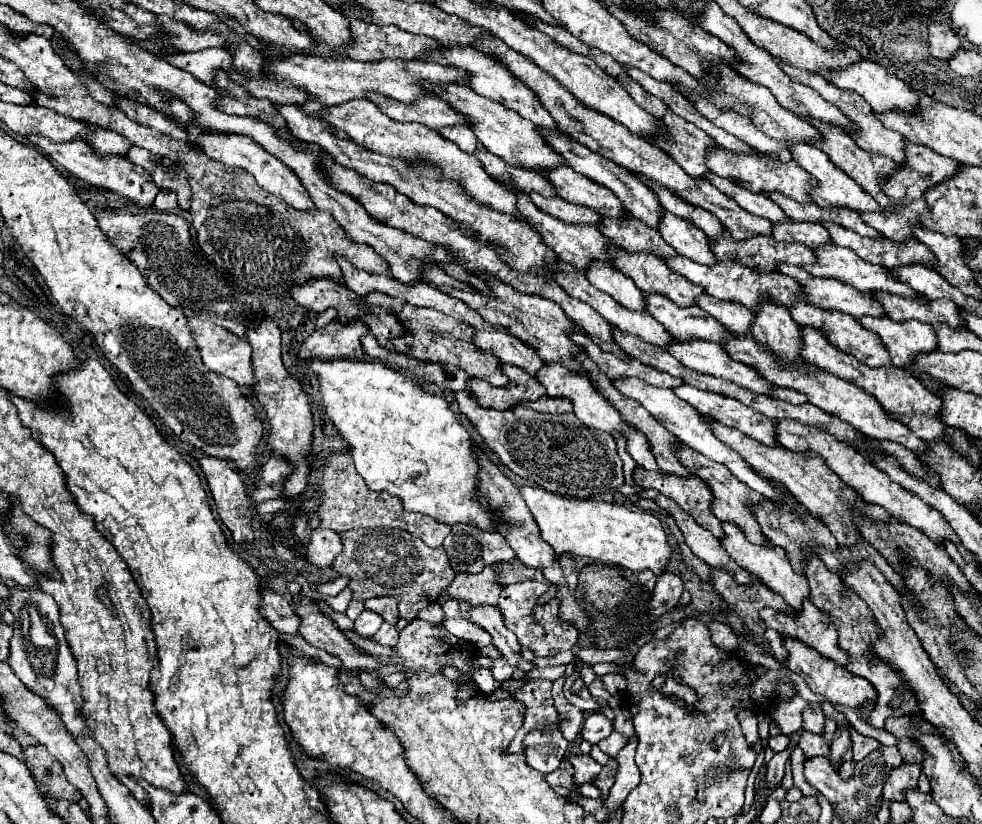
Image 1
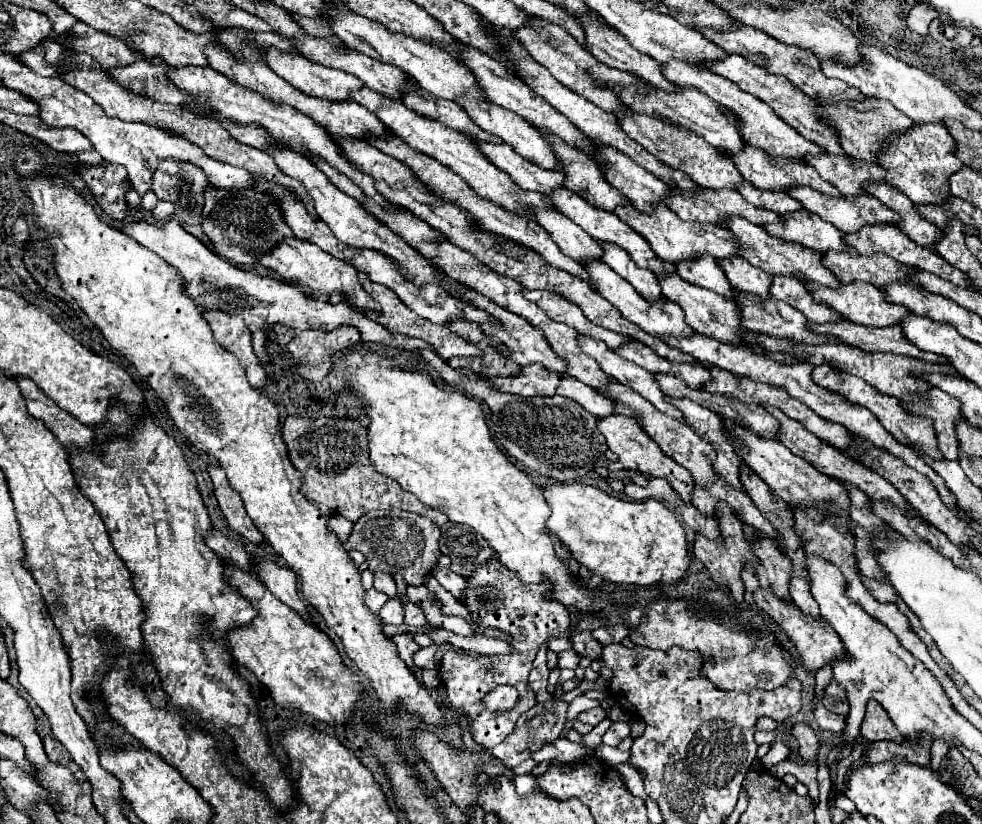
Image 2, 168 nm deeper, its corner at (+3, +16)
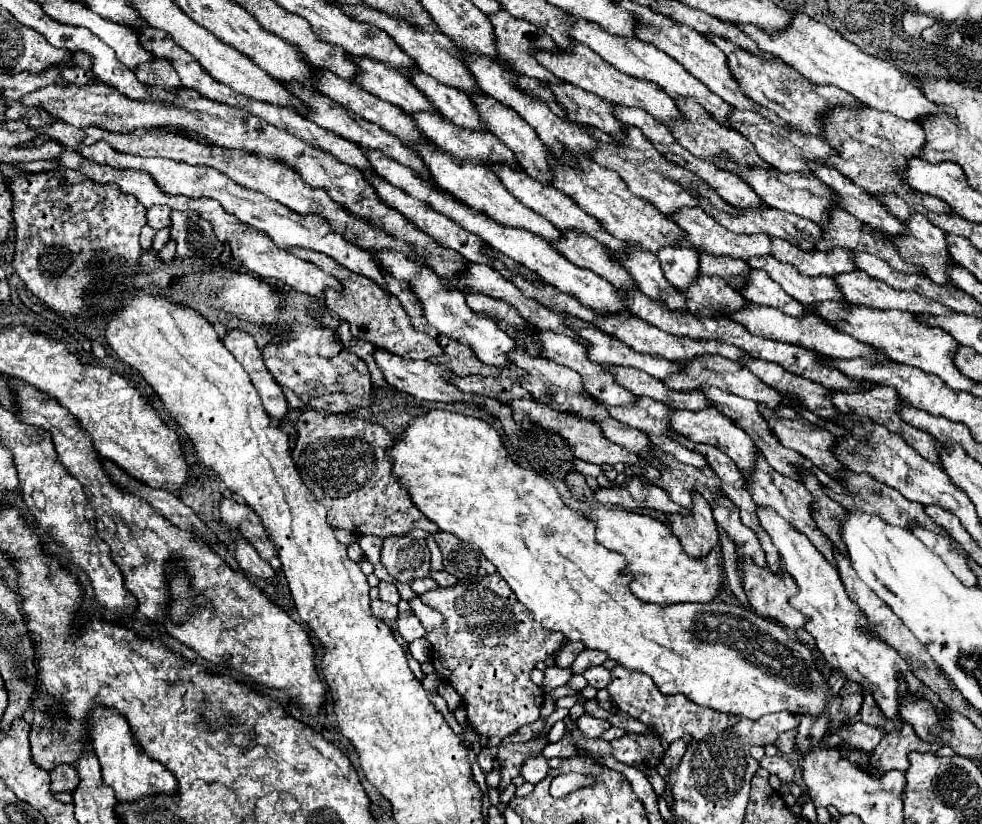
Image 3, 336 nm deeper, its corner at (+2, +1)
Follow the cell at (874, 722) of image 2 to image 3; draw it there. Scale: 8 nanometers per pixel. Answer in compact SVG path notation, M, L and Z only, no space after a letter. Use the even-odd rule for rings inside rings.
M863 693L863 705L861 705L861 721L869 723L869 725L877 725L883 727L887 733L891 733L891 729L897 729L901 723L901 719L887 719L879 707L875 705L875 699L871 693Z

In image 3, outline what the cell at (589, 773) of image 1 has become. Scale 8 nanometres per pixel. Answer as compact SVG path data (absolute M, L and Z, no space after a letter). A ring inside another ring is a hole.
M535 757L535 759L527 759L527 763L523 763L523 771L521 777L527 783L539 783L545 775L549 773L549 761L545 757Z

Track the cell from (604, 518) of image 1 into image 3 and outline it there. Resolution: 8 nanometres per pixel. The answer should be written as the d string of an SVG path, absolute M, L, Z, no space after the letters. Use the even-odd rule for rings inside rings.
M605 507L595 509L587 517L597 523L597 541L629 561L627 573L633 575L631 591L637 599L665 607L675 603L711 603L721 593L725 583L721 545L713 547L705 557L691 557L685 553L671 527L665 527L665 523L653 517Z

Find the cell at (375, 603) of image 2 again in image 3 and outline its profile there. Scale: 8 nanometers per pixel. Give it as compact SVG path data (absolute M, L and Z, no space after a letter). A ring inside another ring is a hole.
M377 599L377 601L371 601L371 609L373 609L373 615L383 619L385 623L397 619L397 605L391 605L391 603Z

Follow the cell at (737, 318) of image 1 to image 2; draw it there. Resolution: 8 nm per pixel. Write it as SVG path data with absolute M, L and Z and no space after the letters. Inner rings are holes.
M704 254L692 262L678 262L676 274L694 286L708 288L708 290L724 296L726 300L732 300L736 296L732 284L726 280L726 272L712 256Z

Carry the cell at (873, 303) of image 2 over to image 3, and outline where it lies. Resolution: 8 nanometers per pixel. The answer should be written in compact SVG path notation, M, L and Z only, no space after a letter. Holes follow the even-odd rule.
M771 255L749 259L747 265L751 269L765 271L775 283L783 287L787 295L791 295L805 307L815 301L825 301L825 299L843 301L843 295L839 295L839 289L831 277L807 277L799 273L795 267L791 267L789 263L779 263Z

